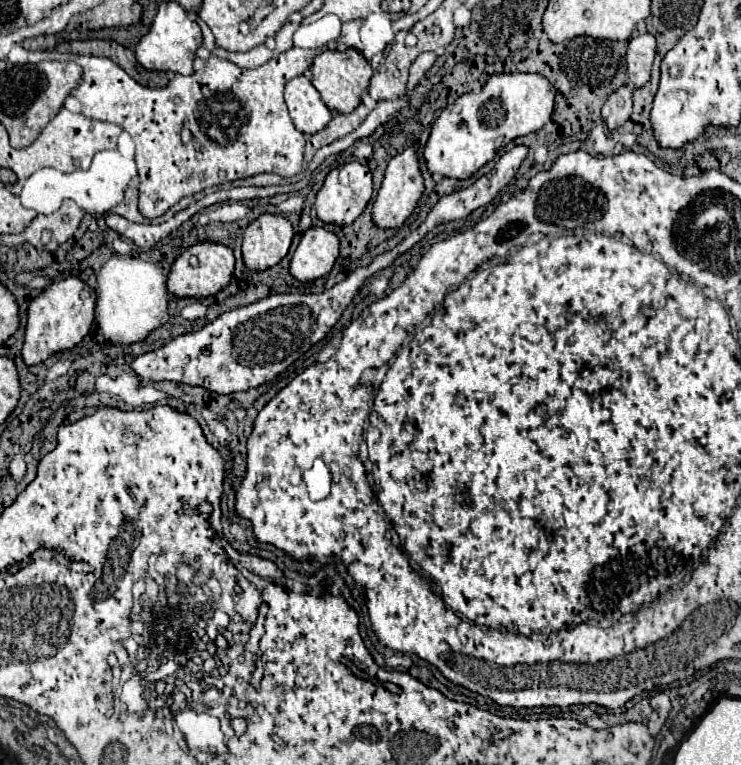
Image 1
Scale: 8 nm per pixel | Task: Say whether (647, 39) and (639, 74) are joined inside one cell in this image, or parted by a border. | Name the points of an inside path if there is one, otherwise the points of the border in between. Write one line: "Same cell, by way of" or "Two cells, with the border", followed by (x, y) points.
Same cell, by way of (647, 59)

